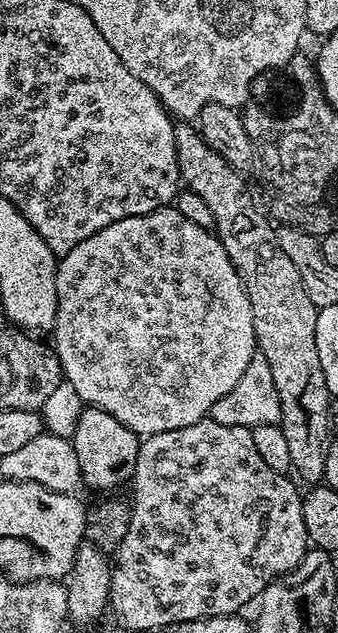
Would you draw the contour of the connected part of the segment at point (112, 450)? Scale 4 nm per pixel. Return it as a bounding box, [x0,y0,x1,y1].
[70,406,140,490]

